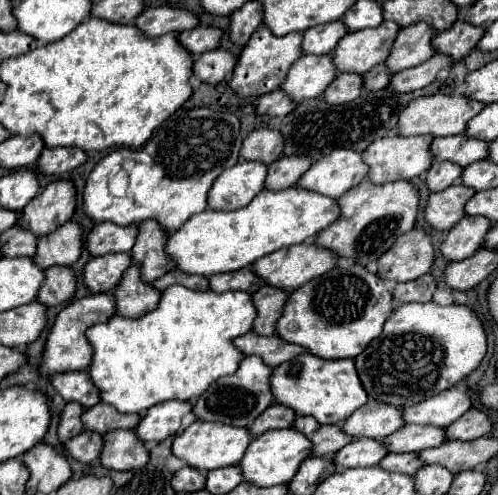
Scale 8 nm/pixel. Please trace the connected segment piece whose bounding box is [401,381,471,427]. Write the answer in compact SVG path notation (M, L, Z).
M461 381L459 385L441 391L439 395L425 399L417 405L405 407L401 411L405 423L415 425L433 425L433 427L447 427L455 419L459 419L471 407L471 397L467 385Z

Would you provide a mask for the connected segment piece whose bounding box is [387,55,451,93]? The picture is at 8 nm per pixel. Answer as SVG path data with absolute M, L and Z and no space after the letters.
M433 55L427 63L421 63L419 67L403 69L403 71L391 75L387 89L393 91L393 93L413 93L413 91L423 89L429 83L433 83L435 75L443 67L451 67L451 59L447 59L443 55Z

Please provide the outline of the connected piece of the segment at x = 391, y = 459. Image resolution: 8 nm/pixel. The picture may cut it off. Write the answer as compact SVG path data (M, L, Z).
M387 453L381 461L379 467L385 471L397 471L397 473L415 473L423 463L415 459L413 453Z

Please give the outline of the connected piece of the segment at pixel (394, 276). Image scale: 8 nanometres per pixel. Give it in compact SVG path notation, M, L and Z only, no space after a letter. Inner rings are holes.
M409 231L401 235L397 243L387 251L379 261L377 275L387 283L413 281L425 273L433 263L433 245L431 237L423 231Z

